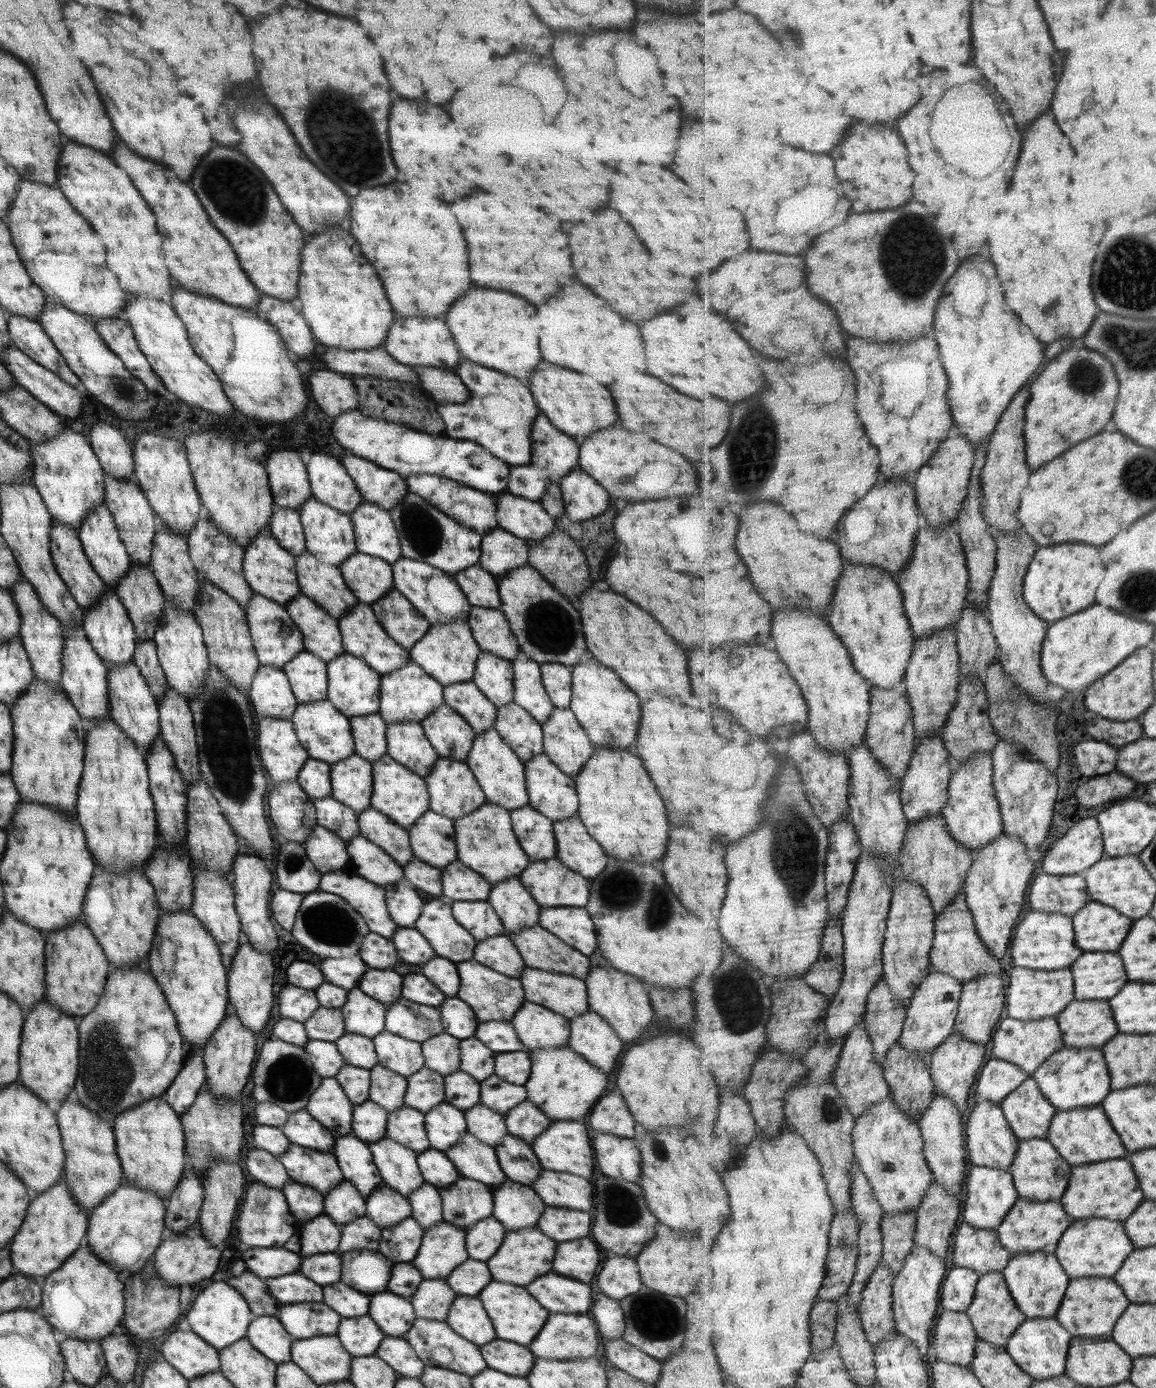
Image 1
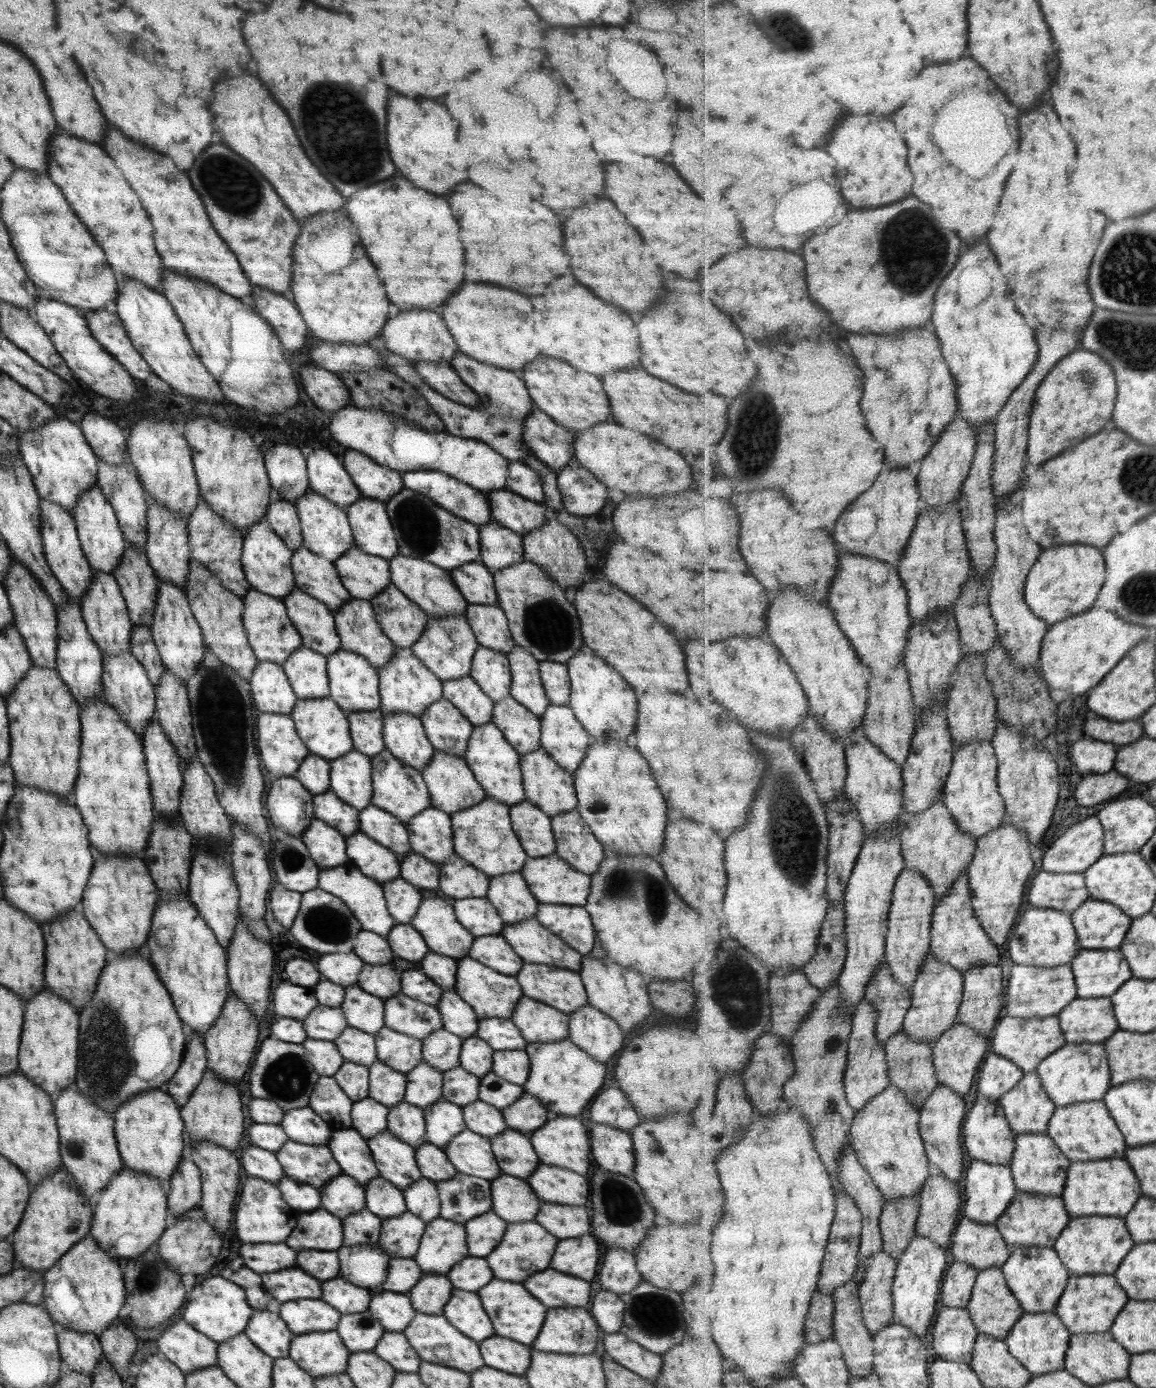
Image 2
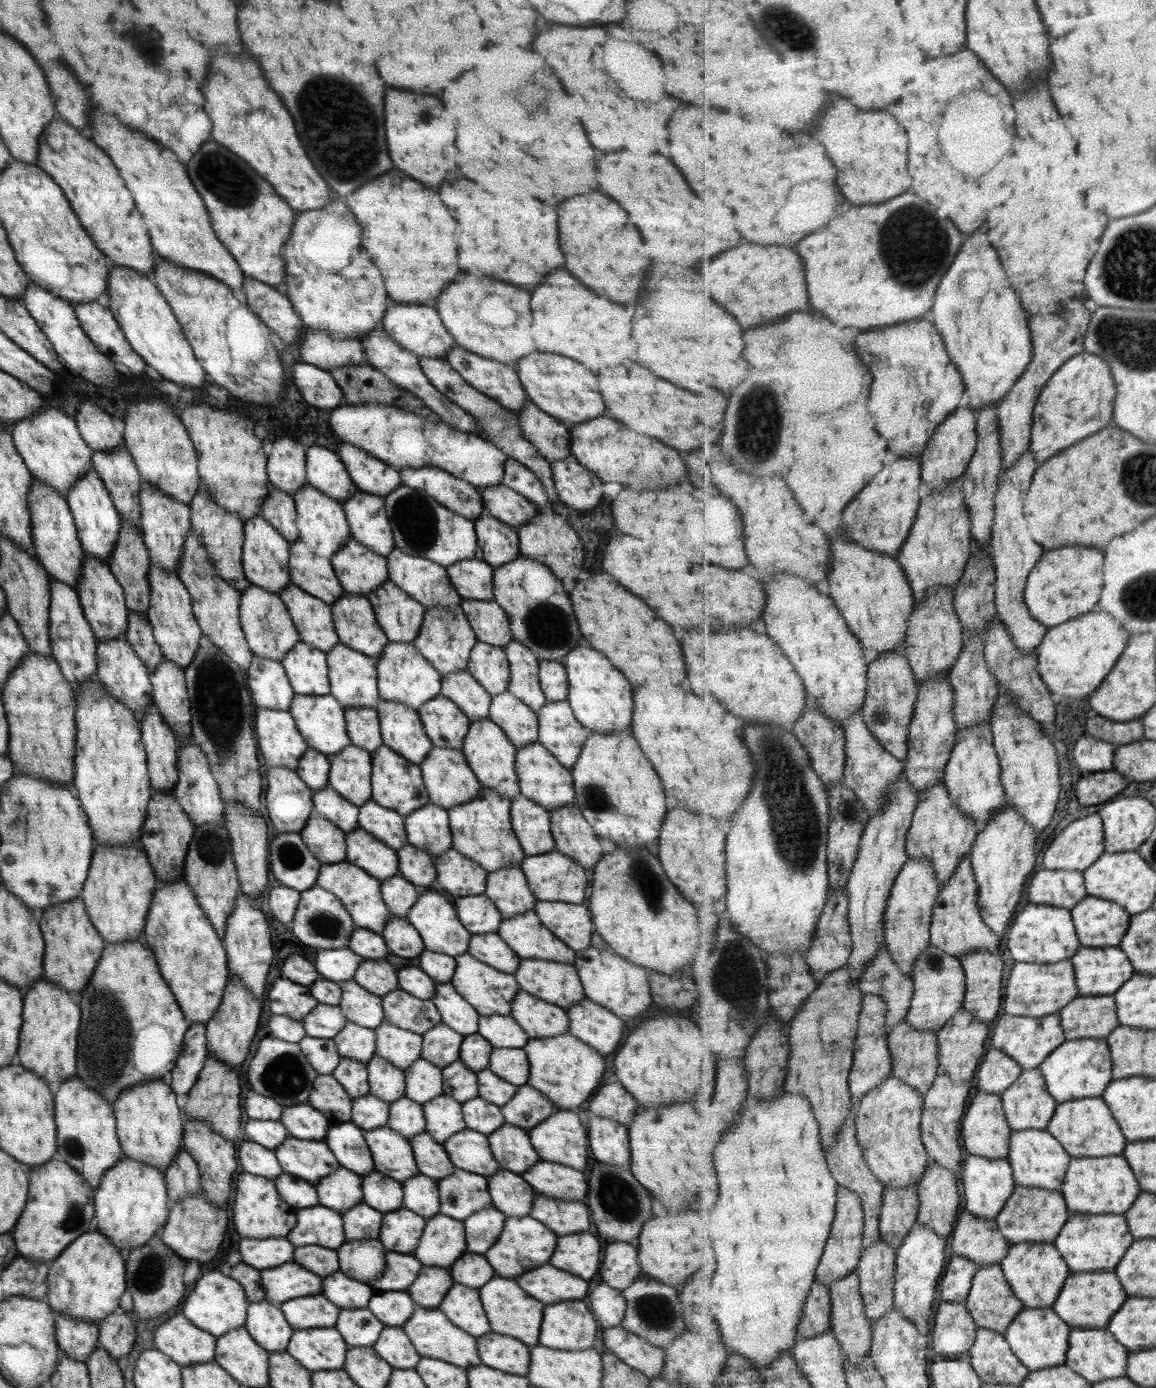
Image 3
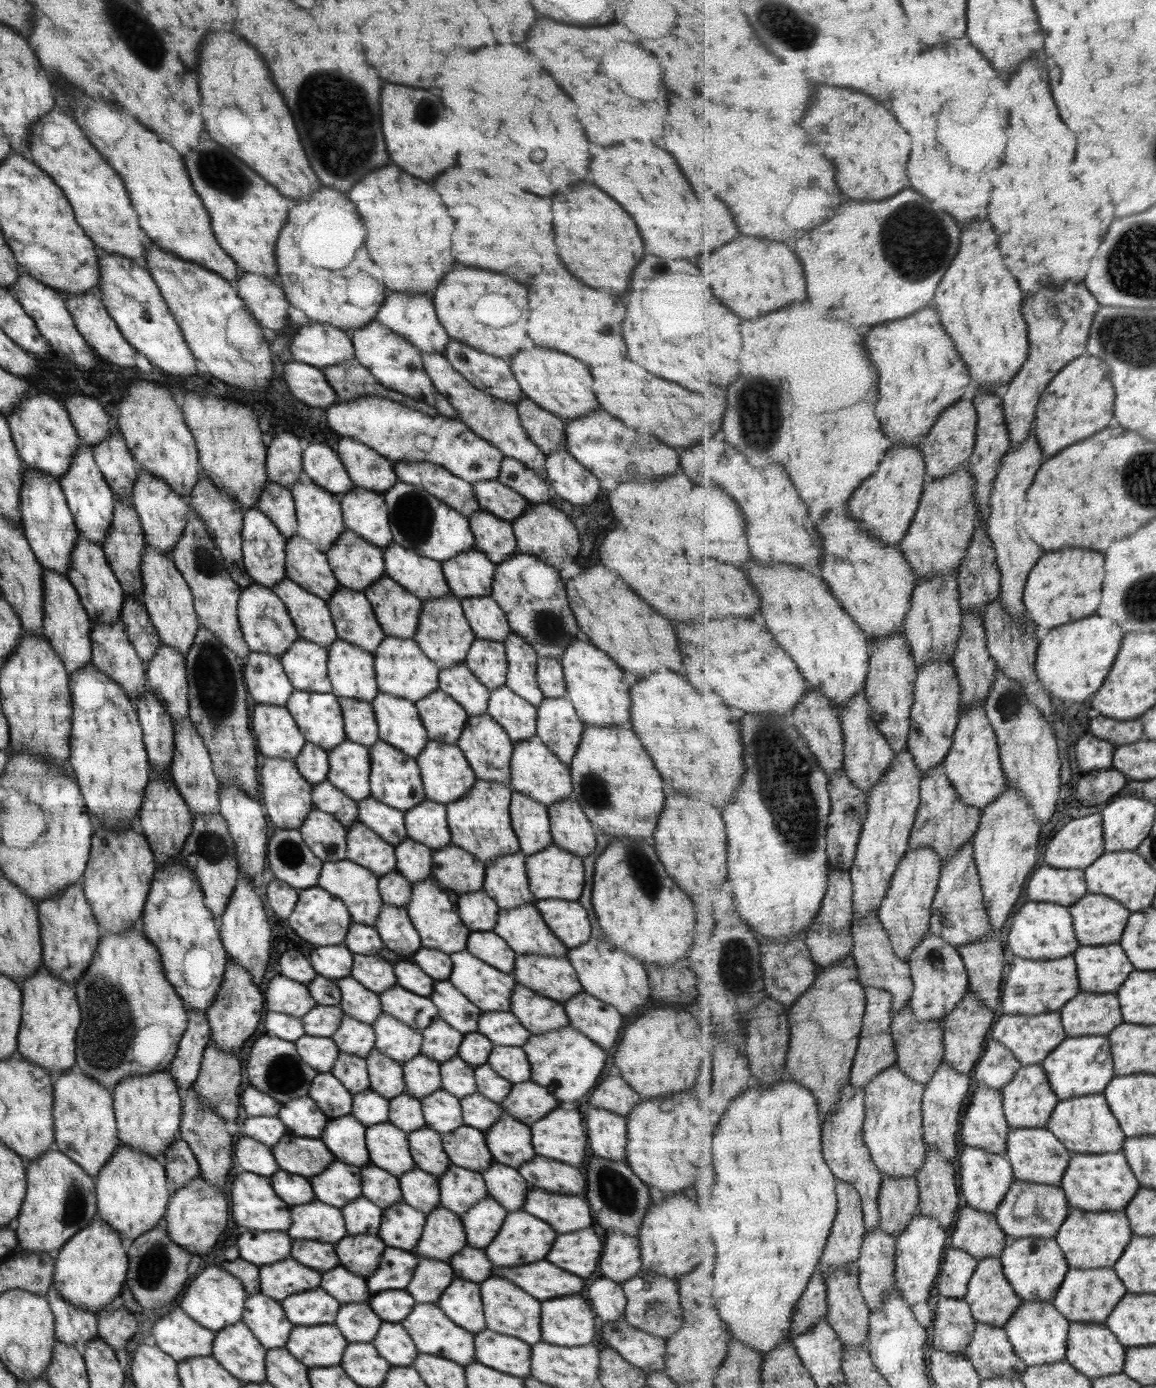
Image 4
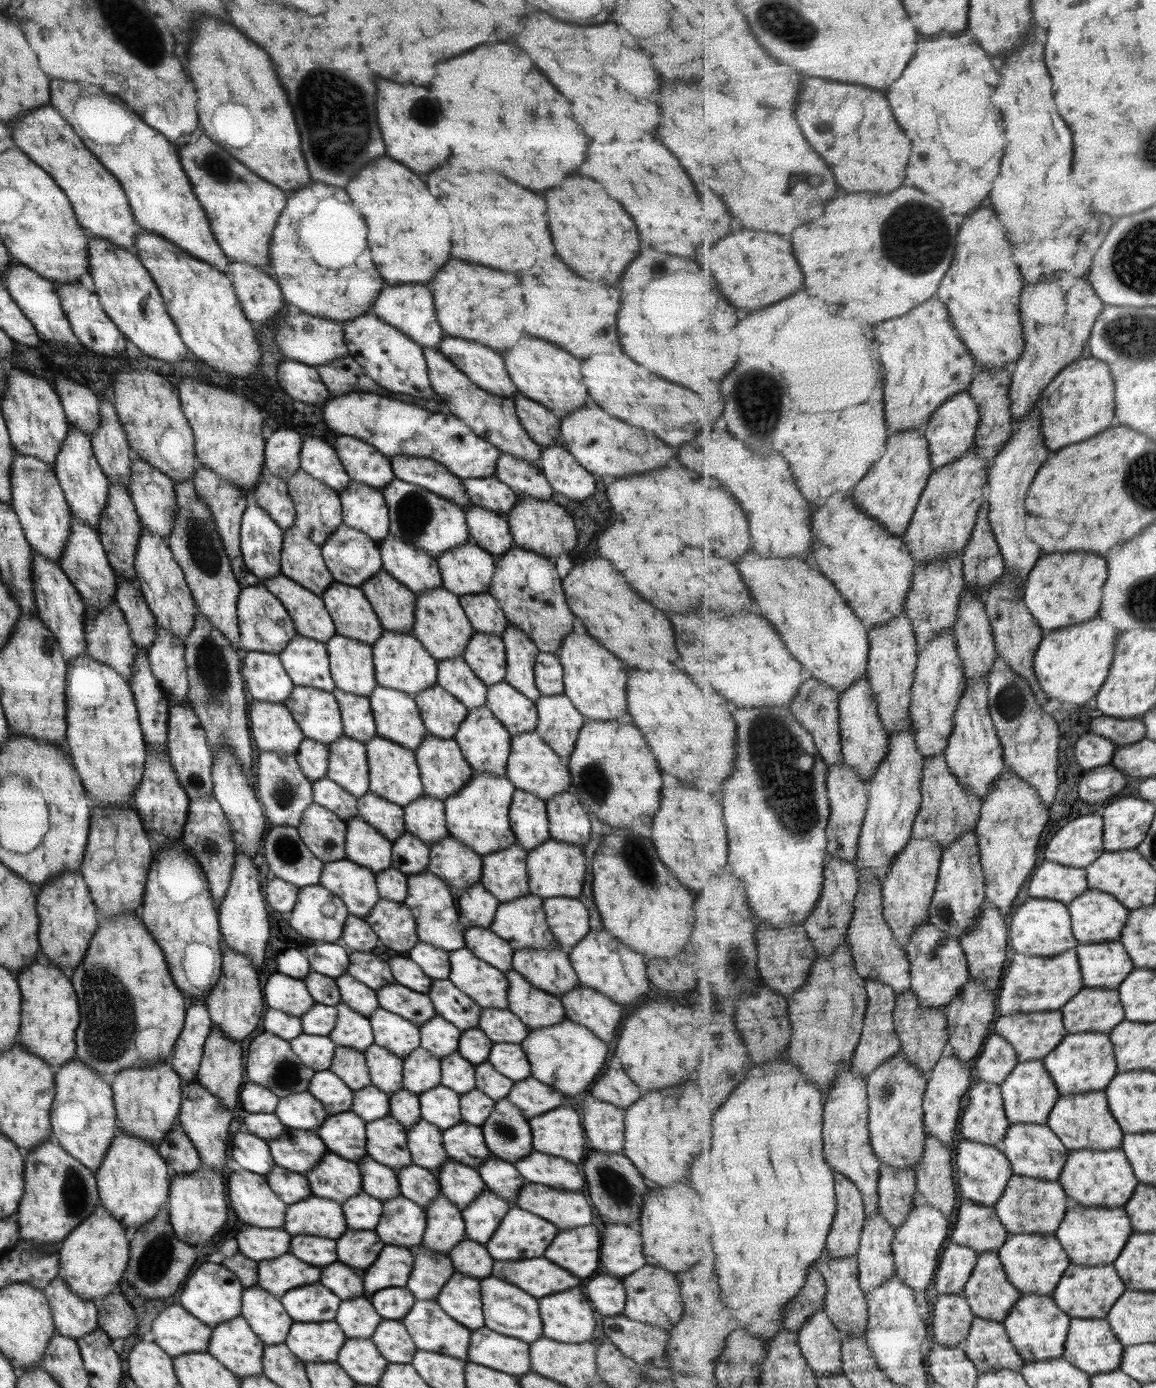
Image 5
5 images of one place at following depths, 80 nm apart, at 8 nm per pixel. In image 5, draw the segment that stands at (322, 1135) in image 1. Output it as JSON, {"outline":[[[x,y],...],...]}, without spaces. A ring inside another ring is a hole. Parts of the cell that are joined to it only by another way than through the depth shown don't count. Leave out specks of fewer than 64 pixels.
{"outline":[[[307,1091],[280,1098],[272,1113],[284,1127],[315,1134],[327,1117],[321,1103]]]}

